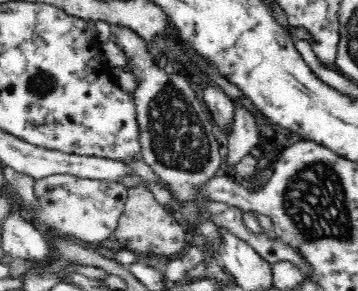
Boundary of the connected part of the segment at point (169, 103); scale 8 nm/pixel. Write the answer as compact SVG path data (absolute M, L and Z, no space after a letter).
M112 26L112 39L134 60L136 74L141 80L135 90L138 104L137 119L142 128L143 161L155 176L169 184L173 198L190 200L197 198L192 186L212 178L222 164L220 142L214 135L214 126L199 94L199 90L183 74L165 73L159 63L144 50L144 38L132 29Z

